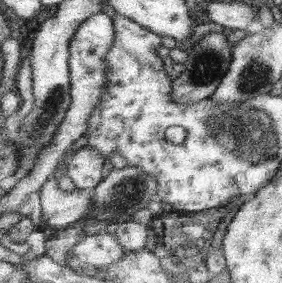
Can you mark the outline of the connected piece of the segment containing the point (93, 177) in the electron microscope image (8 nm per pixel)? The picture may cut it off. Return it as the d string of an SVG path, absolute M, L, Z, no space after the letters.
M94 146L76 151L67 165L67 173L75 181L78 190L92 192L104 179L105 156Z

